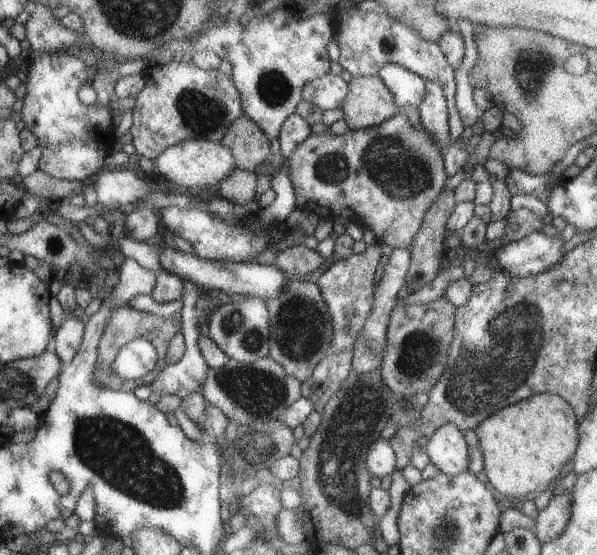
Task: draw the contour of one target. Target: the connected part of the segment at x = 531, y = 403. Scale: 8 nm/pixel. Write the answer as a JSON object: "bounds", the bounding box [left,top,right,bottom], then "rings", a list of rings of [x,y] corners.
{"bounds":[475,393,578,503],"rings":[[[537,393],[509,404],[497,412],[493,412],[487,420],[480,422],[475,428],[475,438],[482,454],[482,468],[487,484],[495,490],[495,495],[511,503],[524,498],[527,492],[535,494],[543,492],[558,477],[561,468],[569,461],[578,443],[576,416],[571,406],[559,395]]]}

